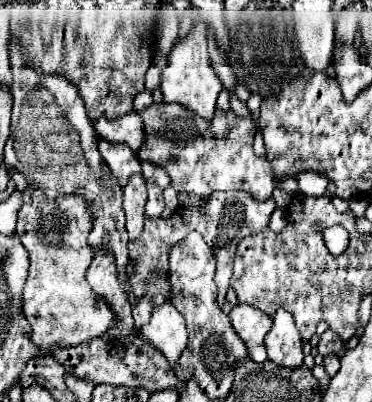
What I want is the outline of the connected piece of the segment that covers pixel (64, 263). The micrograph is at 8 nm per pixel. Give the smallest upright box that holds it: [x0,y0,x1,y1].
[16,187,120,353]

